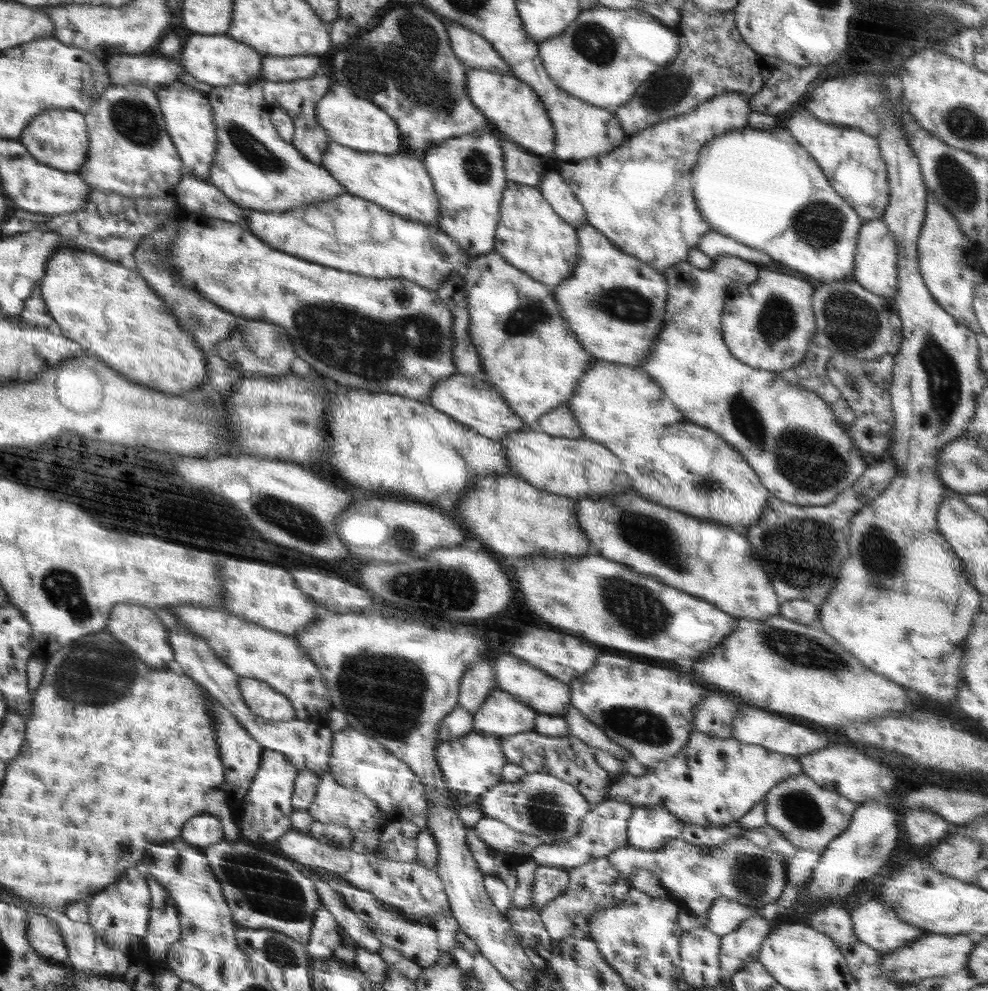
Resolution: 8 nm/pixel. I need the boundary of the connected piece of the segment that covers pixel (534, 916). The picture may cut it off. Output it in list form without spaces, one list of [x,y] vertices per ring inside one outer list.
[[[513,909],[508,917],[520,946],[530,958],[532,966],[542,972],[552,956],[552,938],[535,909]]]

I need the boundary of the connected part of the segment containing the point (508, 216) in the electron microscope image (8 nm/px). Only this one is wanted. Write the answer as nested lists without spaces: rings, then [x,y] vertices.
[[[508,180],[500,203],[500,224],[496,228],[496,242],[492,252],[498,253],[508,264],[531,276],[538,283],[548,285],[550,289],[558,287],[576,270],[578,261],[578,235],[576,227],[566,223],[552,210],[550,203],[535,187],[524,186]]]

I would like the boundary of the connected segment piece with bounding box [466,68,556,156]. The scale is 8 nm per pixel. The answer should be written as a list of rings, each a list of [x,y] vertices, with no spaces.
[[[471,68],[468,72],[466,92],[470,95],[470,101],[484,113],[500,135],[536,155],[552,154],[556,146],[554,125],[548,117],[548,109],[528,84],[522,83],[522,80],[512,74]]]

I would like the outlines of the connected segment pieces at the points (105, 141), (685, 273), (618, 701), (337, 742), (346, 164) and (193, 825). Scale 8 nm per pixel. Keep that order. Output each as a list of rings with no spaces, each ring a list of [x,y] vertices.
[[[112,85],[84,116],[88,116],[88,127],[92,134],[92,156],[88,156],[88,164],[84,163],[84,168],[80,168],[78,173],[92,190],[127,197],[162,197],[173,194],[176,182],[180,182],[186,172],[182,168],[182,159],[176,146],[168,135],[164,115],[159,107],[159,95],[154,90],[144,86]]]
[[[724,255],[714,259],[714,266],[710,269],[700,270],[696,266],[692,266],[690,262],[682,261],[678,264],[674,264],[671,268],[666,268],[663,271],[666,281],[668,281],[668,293],[669,300],[667,303],[667,310],[665,311],[665,324],[664,328],[660,328],[660,336],[656,340],[655,346],[653,347],[653,352],[648,359],[644,360],[642,364],[637,366],[640,369],[644,369],[650,379],[656,381],[660,388],[668,398],[682,411],[682,415],[686,416],[689,422],[696,424],[697,426],[707,428],[712,432],[716,432],[720,435],[726,442],[730,443],[736,451],[738,451],[746,462],[752,467],[752,470],[758,475],[760,483],[764,485],[770,491],[770,494],[777,499],[783,500],[786,503],[794,503],[802,505],[805,507],[810,507],[811,505],[820,506],[830,504],[833,500],[836,500],[836,496],[842,494],[846,488],[850,488],[852,484],[859,480],[860,476],[864,475],[864,472],[868,470],[868,462],[864,461],[860,449],[854,445],[848,433],[846,433],[846,425],[836,419],[832,409],[828,403],[820,399],[820,396],[816,395],[815,392],[808,391],[796,383],[784,379],[780,373],[777,371],[762,370],[757,368],[752,368],[740,360],[736,359],[728,349],[728,346],[724,343],[721,331],[721,317],[724,309],[725,296],[727,289],[736,283],[741,283],[744,285],[750,285],[756,283],[758,280],[759,272],[758,266],[752,264],[752,262],[746,262],[746,260],[740,260],[738,256]]]
[[[606,652],[592,670],[569,685],[572,706],[646,766],[682,750],[695,731],[694,706],[709,695],[708,686],[690,674],[682,676],[662,666],[648,666]]]
[[[347,726],[332,734],[332,754],[326,771],[341,786],[351,788],[372,800],[390,822],[410,821],[426,831],[428,802],[425,787],[404,761],[386,750],[372,737]]]
[[[331,141],[322,156],[322,167],[346,187],[346,192],[375,202],[378,206],[419,223],[434,223],[440,201],[423,159],[407,153],[376,154],[354,150]]]
[[[214,815],[194,816],[183,827],[180,841],[206,848],[224,840],[223,826]]]

